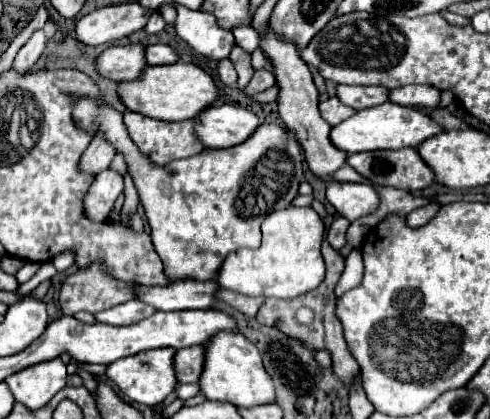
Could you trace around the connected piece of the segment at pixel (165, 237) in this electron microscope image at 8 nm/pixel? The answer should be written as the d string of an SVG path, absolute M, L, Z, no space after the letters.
M73 95L71 99L77 127L105 139L125 157L149 227L153 225L155 251L175 281L209 281L229 253L241 247L259 247L263 219L275 209L289 207L297 195L291 191L291 183L299 185L303 179L301 147L287 129L275 123L259 125L247 141L235 147L205 149L193 157L157 165L137 151L117 109L87 95Z

